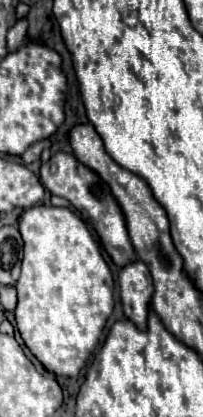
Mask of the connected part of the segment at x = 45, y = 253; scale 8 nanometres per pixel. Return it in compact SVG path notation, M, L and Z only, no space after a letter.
M36 205L18 217L24 239L22 275L16 283L16 327L32 355L52 373L78 377L114 309L114 277L96 239L72 209Z

